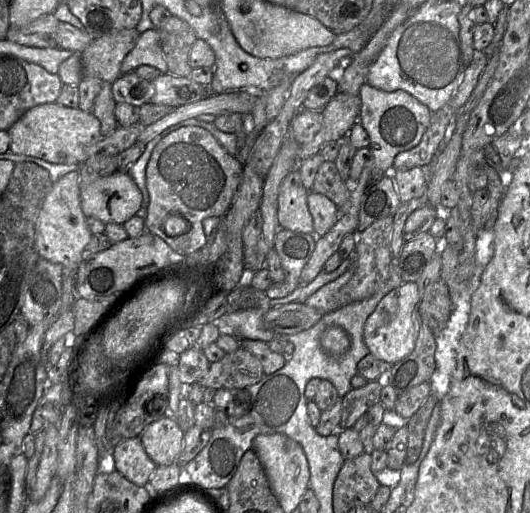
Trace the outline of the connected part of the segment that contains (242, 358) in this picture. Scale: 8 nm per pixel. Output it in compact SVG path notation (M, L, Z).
M239 348L233 353L226 353L218 362L210 364L208 373L199 380L198 384L204 388L245 389L256 384L264 376L260 362L248 351Z

